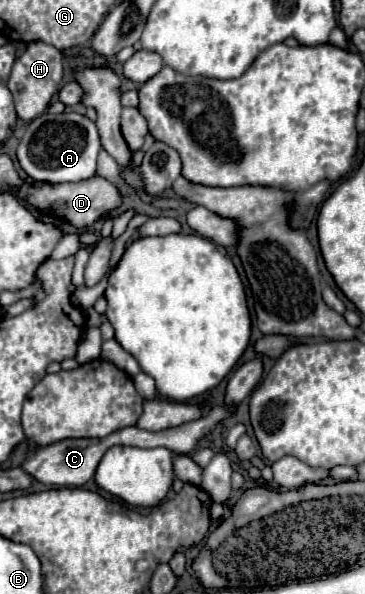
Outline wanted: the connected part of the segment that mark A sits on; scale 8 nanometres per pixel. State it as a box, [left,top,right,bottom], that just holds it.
[16,113,100,183]

